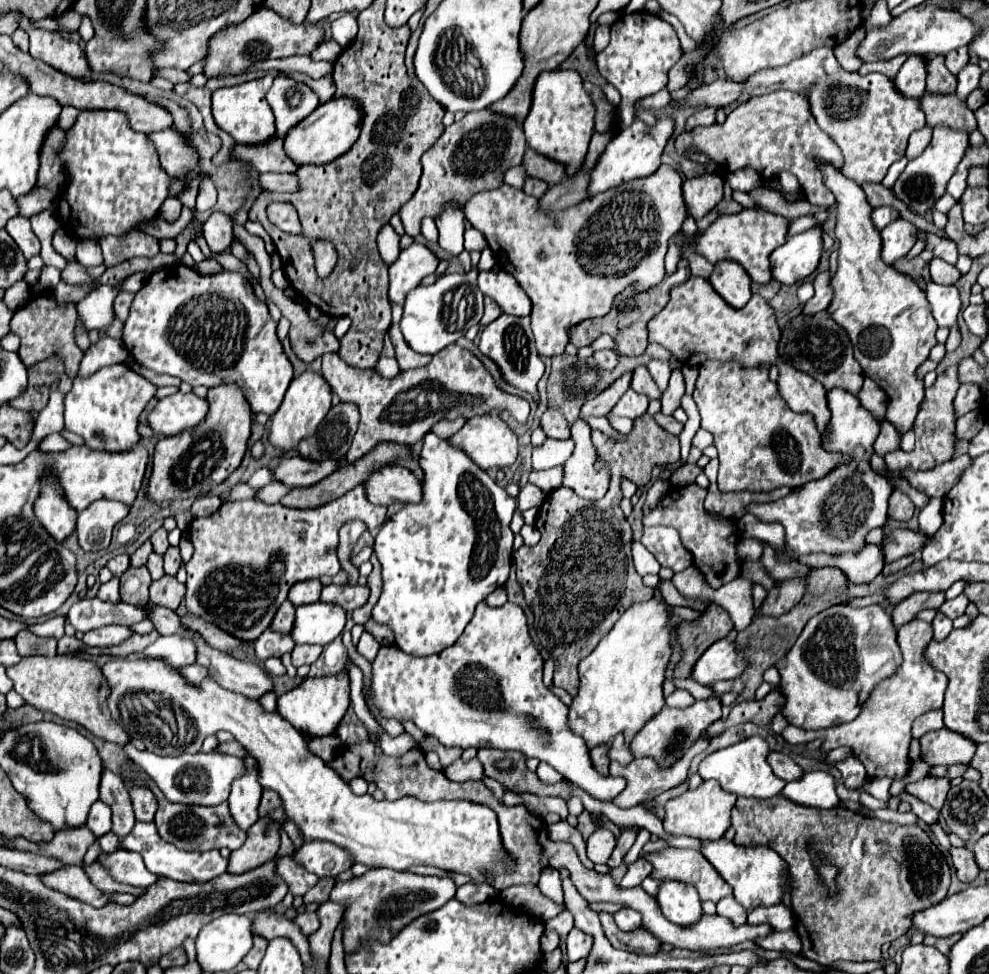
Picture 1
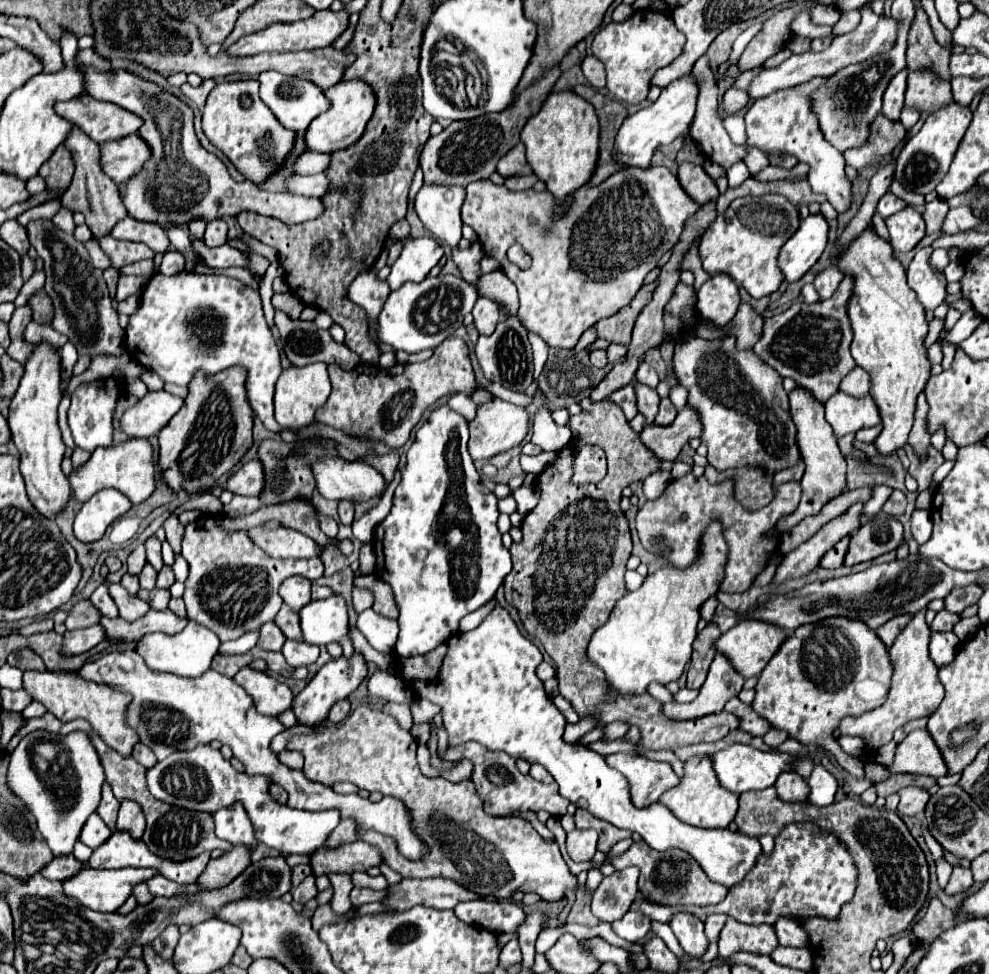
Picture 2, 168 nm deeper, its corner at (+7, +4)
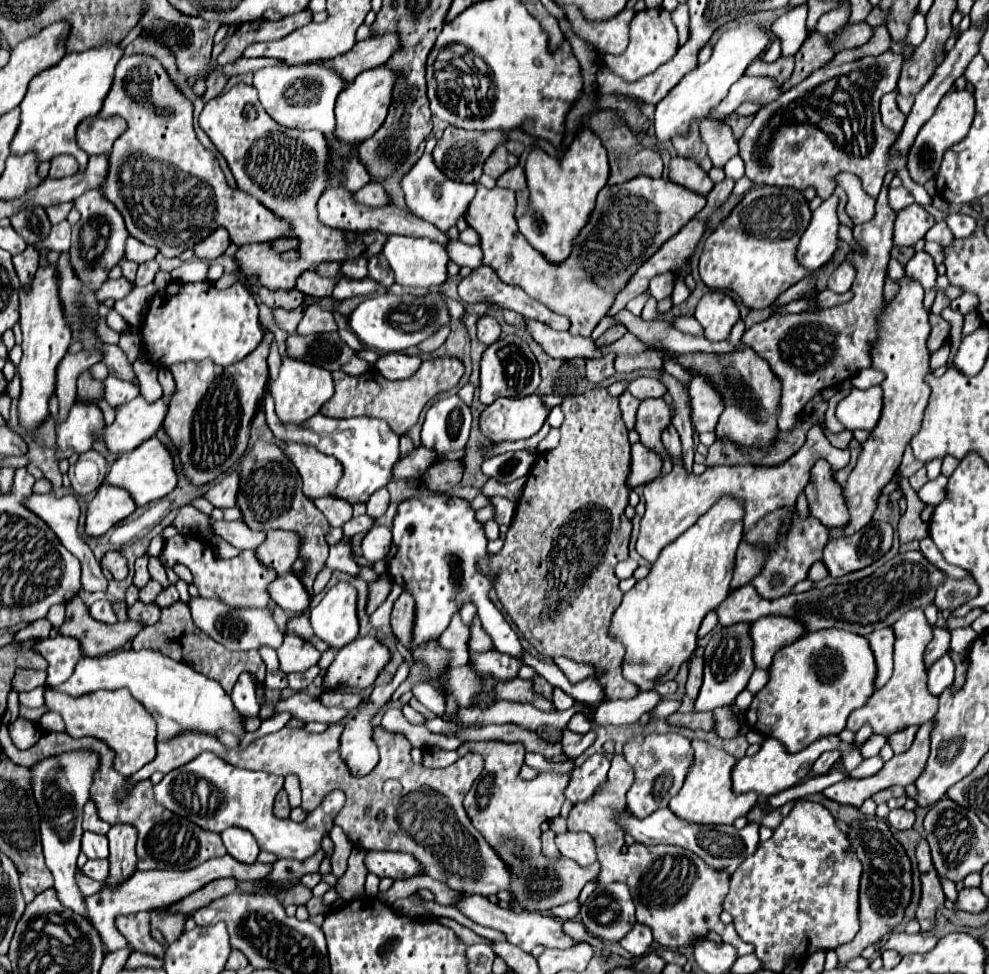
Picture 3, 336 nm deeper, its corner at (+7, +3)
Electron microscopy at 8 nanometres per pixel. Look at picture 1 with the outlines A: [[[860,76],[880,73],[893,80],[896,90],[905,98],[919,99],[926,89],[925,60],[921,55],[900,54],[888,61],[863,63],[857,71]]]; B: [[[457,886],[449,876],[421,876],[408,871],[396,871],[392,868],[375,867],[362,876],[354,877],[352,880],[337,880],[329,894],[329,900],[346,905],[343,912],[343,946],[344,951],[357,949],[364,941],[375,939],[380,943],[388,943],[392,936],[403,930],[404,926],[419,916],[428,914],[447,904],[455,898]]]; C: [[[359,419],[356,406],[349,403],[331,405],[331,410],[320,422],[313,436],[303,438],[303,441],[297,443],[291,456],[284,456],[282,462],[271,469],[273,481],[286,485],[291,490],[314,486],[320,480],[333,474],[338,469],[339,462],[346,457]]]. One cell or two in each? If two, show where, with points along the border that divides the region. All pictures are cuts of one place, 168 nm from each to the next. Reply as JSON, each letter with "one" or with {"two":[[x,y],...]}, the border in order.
{"A":{"two":[[909,55],[900,67],[893,79]]},"B":"one","C":{"two":[[294,452],[297,452],[306,460],[321,461],[330,459],[339,461]]}}

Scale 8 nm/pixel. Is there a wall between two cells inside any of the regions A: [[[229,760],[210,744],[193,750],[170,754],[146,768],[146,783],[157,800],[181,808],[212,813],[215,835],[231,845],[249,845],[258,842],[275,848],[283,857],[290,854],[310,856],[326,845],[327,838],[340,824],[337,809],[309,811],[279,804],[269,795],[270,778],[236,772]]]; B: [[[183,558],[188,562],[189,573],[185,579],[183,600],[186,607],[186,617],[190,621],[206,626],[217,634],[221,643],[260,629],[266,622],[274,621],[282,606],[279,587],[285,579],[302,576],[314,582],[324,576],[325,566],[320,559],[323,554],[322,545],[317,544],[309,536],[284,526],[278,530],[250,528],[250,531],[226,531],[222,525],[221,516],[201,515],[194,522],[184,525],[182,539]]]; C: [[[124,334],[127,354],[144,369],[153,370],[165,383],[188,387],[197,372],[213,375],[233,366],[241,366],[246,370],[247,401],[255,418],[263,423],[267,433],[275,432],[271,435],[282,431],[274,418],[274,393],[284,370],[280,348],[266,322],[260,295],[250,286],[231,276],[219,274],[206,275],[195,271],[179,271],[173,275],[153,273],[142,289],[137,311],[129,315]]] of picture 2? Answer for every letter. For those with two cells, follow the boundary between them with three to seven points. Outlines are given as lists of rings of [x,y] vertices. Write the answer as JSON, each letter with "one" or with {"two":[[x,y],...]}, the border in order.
{"A":{"two":[[212,813],[216,809],[238,800],[249,818],[254,836],[258,841]]},"B":{"two":[[249,532],[249,536],[265,552],[272,556],[279,558],[319,557]]},"C":"one"}

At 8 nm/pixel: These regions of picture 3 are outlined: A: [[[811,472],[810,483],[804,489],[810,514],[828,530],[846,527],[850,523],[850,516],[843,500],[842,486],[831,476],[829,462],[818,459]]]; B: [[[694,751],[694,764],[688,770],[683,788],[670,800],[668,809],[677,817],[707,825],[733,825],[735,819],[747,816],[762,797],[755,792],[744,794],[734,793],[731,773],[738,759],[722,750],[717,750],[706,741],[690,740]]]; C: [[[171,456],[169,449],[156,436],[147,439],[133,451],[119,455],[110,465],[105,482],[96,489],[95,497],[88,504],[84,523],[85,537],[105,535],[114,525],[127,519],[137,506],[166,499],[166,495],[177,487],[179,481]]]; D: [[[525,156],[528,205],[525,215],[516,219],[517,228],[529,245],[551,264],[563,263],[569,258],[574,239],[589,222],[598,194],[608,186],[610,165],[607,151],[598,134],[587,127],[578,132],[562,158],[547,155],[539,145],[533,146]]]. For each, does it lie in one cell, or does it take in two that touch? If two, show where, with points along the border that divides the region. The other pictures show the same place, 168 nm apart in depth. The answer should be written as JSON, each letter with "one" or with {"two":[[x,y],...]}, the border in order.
{"A":"one","B":"one","C":{"two":[[105,482],[123,487],[137,505]]},"D":"one"}

